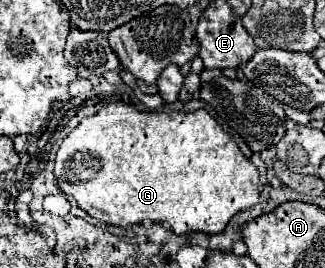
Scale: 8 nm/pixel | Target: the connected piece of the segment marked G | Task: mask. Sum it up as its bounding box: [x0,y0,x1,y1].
[55,102,259,234]

